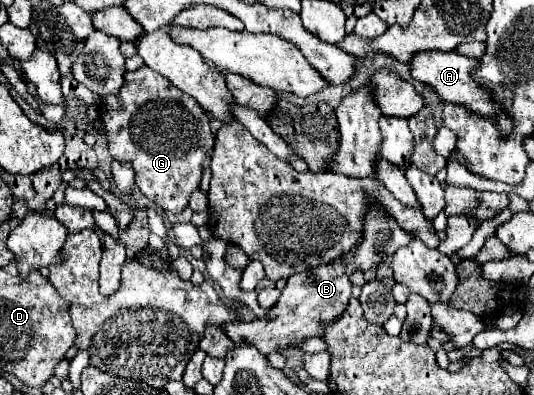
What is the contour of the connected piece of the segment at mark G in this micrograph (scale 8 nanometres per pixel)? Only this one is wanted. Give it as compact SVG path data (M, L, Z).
M142 67L124 73L120 93L102 97L100 119L106 129L110 155L134 169L140 193L166 213L180 213L188 205L190 193L200 185L202 159L214 147L204 109L166 77Z

